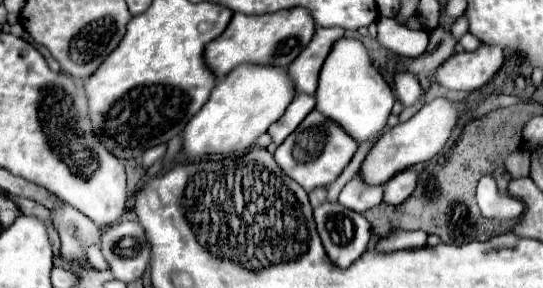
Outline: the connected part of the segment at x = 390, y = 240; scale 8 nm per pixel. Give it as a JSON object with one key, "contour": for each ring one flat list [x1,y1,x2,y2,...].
{"contour":[[392,232,388,238,382,238,378,240,376,244,376,250,380,252,392,252,392,250,404,250,404,248,420,248,420,246,426,246,426,238,428,234,426,232]]}

